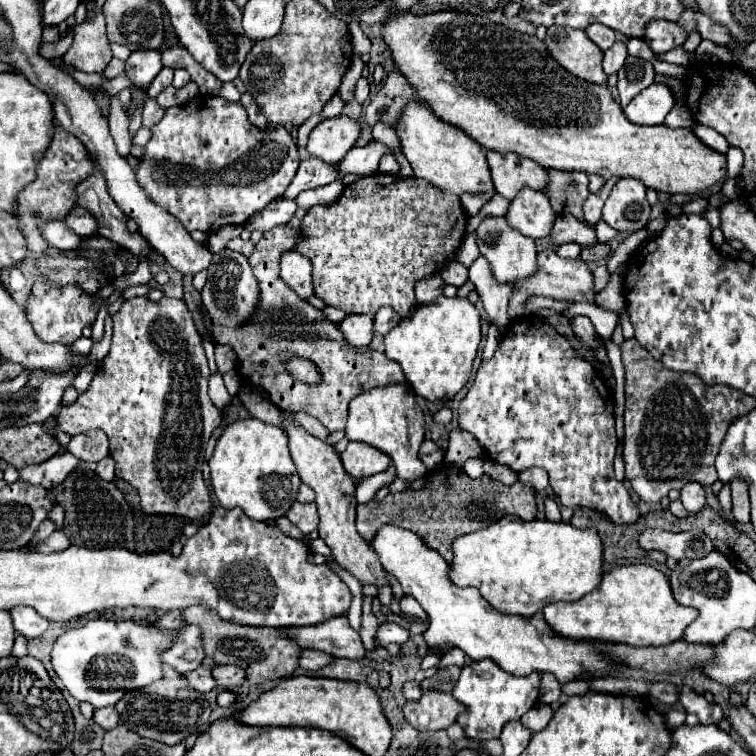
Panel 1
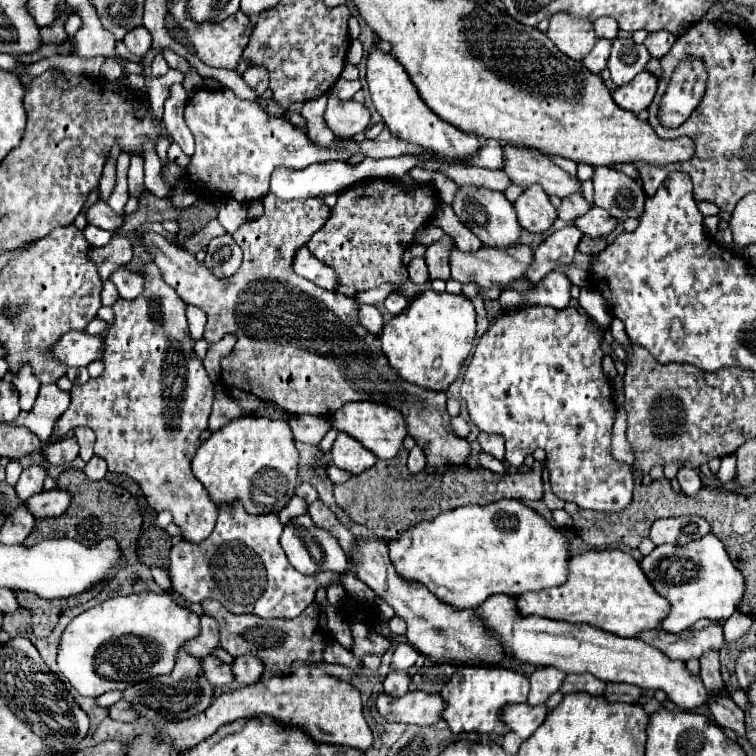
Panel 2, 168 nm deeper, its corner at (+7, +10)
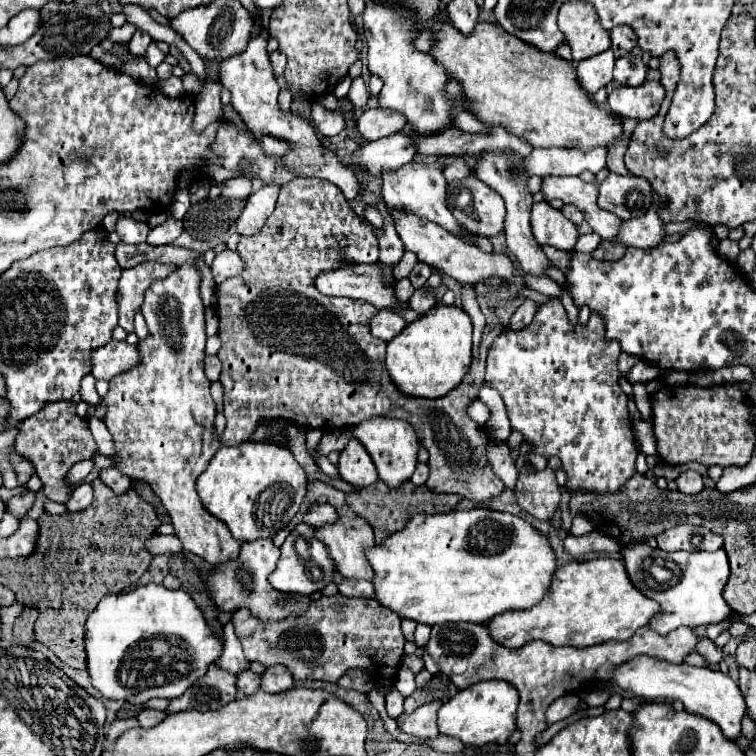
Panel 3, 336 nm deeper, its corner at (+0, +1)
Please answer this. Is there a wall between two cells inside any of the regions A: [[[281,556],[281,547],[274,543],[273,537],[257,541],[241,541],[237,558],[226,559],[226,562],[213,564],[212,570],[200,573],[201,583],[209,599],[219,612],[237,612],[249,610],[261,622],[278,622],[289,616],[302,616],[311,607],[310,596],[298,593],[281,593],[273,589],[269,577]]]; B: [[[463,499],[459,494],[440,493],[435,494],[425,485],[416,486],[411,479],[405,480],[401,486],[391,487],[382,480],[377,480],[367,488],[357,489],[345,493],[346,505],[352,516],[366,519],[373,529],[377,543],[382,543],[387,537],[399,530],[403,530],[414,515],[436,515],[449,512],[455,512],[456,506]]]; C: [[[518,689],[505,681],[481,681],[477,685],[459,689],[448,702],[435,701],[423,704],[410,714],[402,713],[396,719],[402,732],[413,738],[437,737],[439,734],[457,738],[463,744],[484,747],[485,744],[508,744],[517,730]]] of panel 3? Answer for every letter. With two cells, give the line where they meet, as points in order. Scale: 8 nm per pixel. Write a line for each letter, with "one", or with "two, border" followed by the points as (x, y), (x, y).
A: one
B: one
C: two, border (442, 703), (436, 712), (436, 725), (439, 733)

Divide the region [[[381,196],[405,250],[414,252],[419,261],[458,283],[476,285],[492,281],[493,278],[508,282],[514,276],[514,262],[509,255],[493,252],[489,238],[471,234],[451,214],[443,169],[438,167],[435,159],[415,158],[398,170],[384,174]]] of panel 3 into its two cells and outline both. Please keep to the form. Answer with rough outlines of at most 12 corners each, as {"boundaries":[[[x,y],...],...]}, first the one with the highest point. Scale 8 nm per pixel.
{"boundaries":[[[415,158],[384,174],[388,210],[435,222],[482,252],[489,238],[471,234],[451,214],[435,159]],[[388,211],[405,250],[476,285],[508,282],[514,262],[482,252],[435,222]]]}

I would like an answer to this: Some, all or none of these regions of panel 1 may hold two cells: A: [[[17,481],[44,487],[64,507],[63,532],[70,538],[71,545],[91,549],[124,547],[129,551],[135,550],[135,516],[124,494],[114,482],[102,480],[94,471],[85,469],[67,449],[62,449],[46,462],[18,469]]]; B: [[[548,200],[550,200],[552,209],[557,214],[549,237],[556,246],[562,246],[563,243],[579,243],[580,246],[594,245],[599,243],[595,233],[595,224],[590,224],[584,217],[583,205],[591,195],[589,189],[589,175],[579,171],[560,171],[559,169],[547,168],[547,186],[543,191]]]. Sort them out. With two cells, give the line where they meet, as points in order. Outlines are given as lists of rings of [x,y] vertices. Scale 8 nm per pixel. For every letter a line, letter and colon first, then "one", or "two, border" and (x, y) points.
A: two, border (79, 465), (57, 485), (51, 486), (48, 489)
B: two, border (557, 216), (564, 213), (572, 214), (584, 224), (594, 229)

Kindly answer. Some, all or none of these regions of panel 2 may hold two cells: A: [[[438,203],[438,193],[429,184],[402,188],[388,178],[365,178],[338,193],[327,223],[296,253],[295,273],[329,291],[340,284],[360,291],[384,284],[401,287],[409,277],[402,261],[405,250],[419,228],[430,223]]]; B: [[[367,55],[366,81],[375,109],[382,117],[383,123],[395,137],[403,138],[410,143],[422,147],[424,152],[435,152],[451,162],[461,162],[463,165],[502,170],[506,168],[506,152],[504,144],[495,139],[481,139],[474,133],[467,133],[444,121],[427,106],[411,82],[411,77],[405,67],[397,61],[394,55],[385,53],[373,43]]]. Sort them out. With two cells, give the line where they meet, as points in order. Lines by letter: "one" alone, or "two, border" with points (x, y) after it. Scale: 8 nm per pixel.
A: two, border (307, 246), (313, 254), (334, 270), (339, 284)
B: two, border (481, 139), (475, 151), (460, 161)

